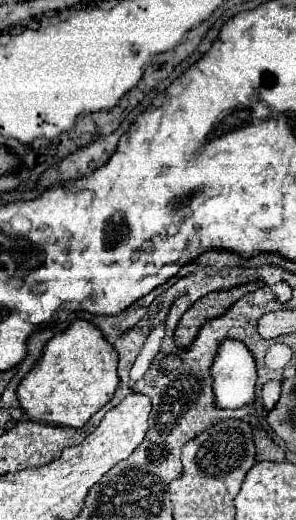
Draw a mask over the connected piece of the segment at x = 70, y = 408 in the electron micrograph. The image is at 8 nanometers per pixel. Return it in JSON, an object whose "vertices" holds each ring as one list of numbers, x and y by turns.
{"vertices":[[74,319,66,331,56,333,44,345,36,365,20,381,16,389,20,407,34,421,48,419,48,423,60,427,84,427,84,423,114,397,120,383,116,367,118,353,100,329,84,319]]}

